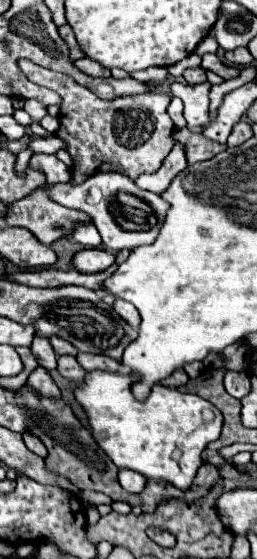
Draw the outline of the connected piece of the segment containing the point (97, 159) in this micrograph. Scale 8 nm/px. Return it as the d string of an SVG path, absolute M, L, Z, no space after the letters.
M21 58L17 64L31 82L55 90L63 98L59 106L61 126L55 134L67 144L67 152L73 158L71 184L81 184L97 172L119 172L135 180L143 172L159 170L163 158L171 152L175 144L171 138L171 130L175 126L167 114L171 96L161 92L145 92L103 102L67 74L41 68L25 58Z

